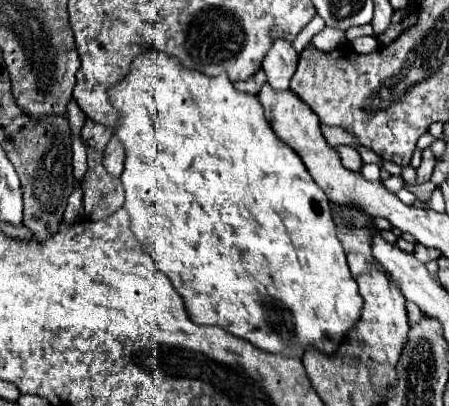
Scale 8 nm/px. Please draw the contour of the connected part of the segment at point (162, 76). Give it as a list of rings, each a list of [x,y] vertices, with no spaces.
[[[150,49],[148,53],[138,55],[130,63],[128,73],[108,89],[108,99],[120,115],[116,123],[118,127],[114,127],[114,137],[122,143],[126,153],[122,187],[126,193],[124,209],[130,213],[130,229],[140,241],[140,245],[146,245],[144,249],[146,253],[152,255],[156,267],[164,275],[168,275],[176,291],[184,297],[190,319],[194,319],[194,323],[198,325],[218,325],[230,331],[232,335],[248,339],[258,349],[270,353],[282,353],[302,359],[306,345],[314,345],[324,353],[332,353],[340,343],[340,339],[348,333],[348,329],[358,321],[362,311],[362,297],[358,293],[354,277],[348,271],[344,247],[336,237],[332,209],[328,207],[330,203],[328,197],[314,183],[300,155],[292,147],[288,147],[282,139],[276,137],[258,97],[238,91],[226,73],[218,77],[208,77],[200,71],[186,69],[174,55]]]

